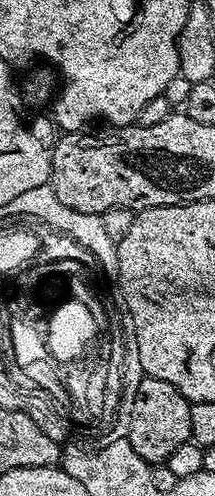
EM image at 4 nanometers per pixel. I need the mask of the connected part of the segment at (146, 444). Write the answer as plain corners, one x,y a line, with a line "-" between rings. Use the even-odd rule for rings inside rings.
145,376
135,393
132,405
130,430
128,435
131,448
143,456
143,460
150,464
168,463
171,452
179,448
179,444
190,441
191,432
191,404
167,380
155,380

